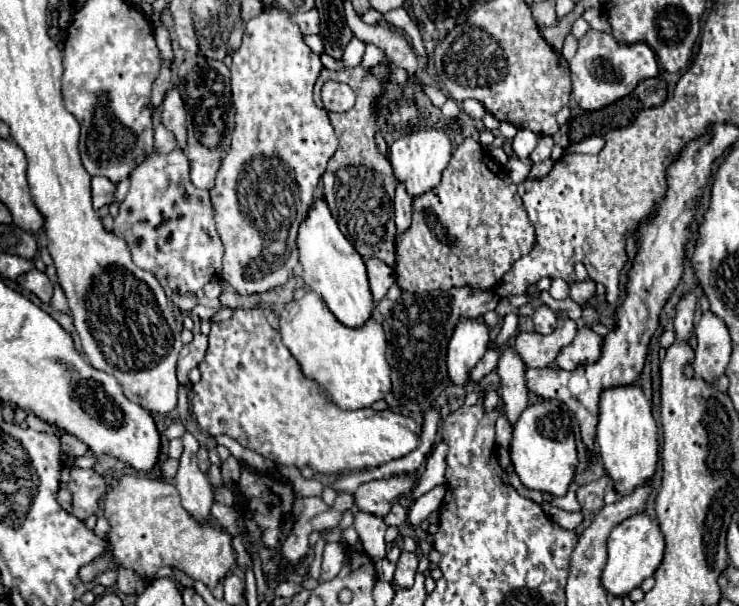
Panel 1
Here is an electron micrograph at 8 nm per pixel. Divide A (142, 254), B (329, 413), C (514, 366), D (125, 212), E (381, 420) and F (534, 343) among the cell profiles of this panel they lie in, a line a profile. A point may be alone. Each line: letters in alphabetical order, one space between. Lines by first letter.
A D
B E
C
F

